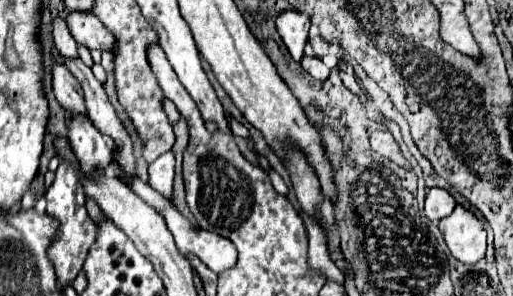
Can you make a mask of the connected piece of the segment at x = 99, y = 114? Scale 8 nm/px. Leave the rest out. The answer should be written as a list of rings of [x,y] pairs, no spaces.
[[[52,47],[52,57],[62,63],[66,69],[70,69],[70,73],[78,79],[78,83],[82,85],[84,91],[84,101],[86,101],[86,111],[92,119],[92,123],[108,137],[114,139],[114,145],[118,149],[118,155],[114,155],[114,159],[120,163],[120,167],[124,169],[124,173],[134,175],[134,155],[132,155],[132,141],[122,125],[122,121],[116,117],[114,107],[110,105],[106,91],[102,87],[102,83],[92,75],[90,67],[84,65],[80,59],[68,59],[62,57],[56,47]]]

